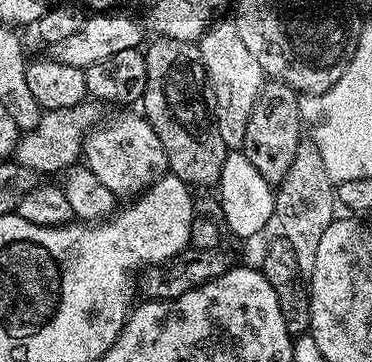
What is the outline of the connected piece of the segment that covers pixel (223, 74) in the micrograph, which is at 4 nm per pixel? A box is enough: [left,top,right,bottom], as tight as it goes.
[199,18,267,149]

